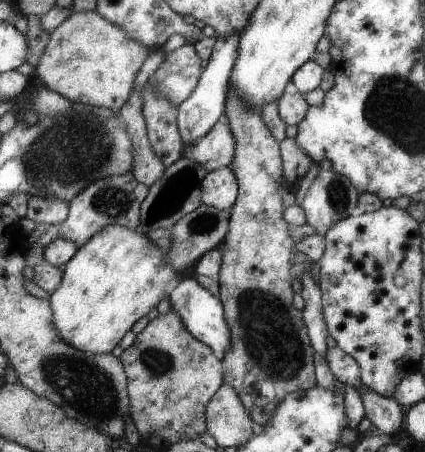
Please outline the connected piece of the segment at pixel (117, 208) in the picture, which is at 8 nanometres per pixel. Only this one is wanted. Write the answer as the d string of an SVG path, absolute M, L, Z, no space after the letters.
M130 172L122 176L103 178L90 183L69 202L67 217L59 225L38 228L33 222L21 218L17 222L18 229L22 231L22 237L26 235L27 246L36 243L45 248L54 239L59 238L70 241L76 249L87 243L97 232L109 226L119 226L138 232L139 206L147 195L147 189L144 185L138 184Z

